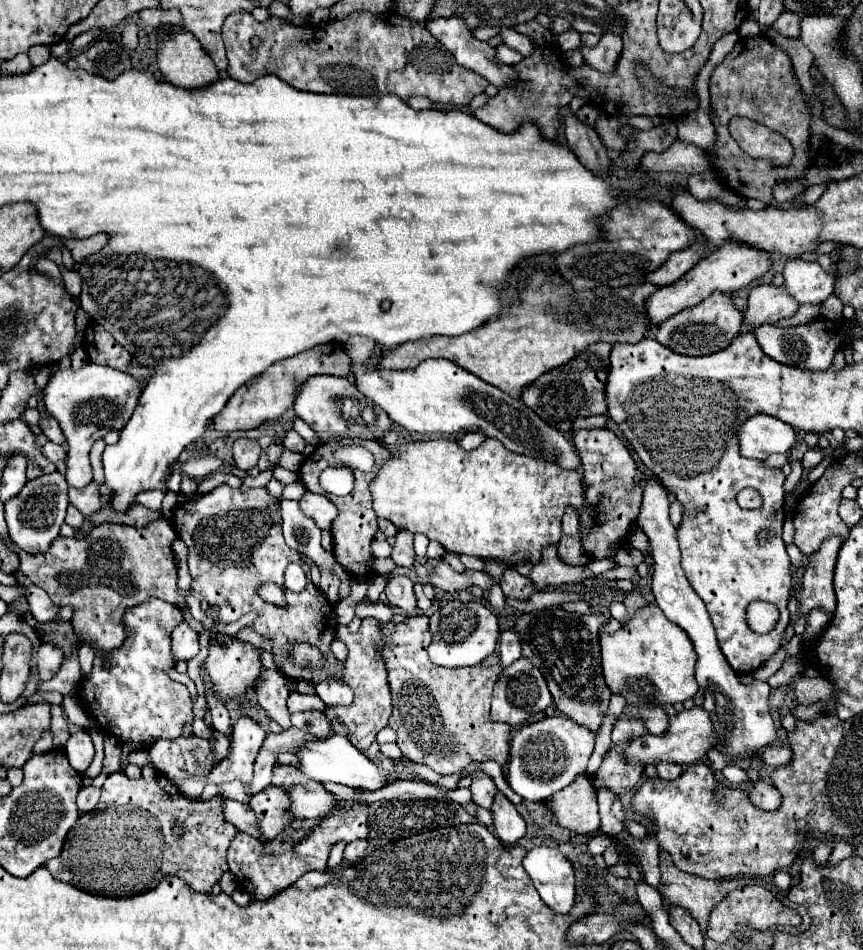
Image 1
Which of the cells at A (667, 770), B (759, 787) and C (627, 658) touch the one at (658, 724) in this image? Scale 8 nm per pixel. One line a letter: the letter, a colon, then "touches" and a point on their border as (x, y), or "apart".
A: apart
B: apart
C: touches (651, 705)

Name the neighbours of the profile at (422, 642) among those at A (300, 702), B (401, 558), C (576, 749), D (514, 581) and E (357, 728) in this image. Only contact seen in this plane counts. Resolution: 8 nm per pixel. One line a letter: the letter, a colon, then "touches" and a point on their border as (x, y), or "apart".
A: apart
B: apart
C: touches (509, 744)
D: apart
E: touches (386, 672)

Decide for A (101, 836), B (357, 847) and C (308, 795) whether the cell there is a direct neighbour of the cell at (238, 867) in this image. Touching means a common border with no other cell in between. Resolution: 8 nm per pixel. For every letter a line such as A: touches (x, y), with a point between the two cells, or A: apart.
A: touches (227, 851)
B: touches (356, 840)
C: touches (334, 810)

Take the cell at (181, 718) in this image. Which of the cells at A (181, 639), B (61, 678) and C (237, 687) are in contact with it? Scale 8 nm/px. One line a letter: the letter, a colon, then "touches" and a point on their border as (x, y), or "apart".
A: touches (170, 642)
B: touches (78, 685)
C: apart

